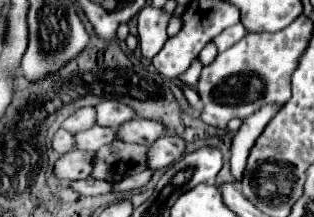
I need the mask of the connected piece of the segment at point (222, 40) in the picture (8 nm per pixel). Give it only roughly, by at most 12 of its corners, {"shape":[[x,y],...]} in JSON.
{"shape":[[239,24],[213,38],[219,52],[231,48],[247,30]]}

